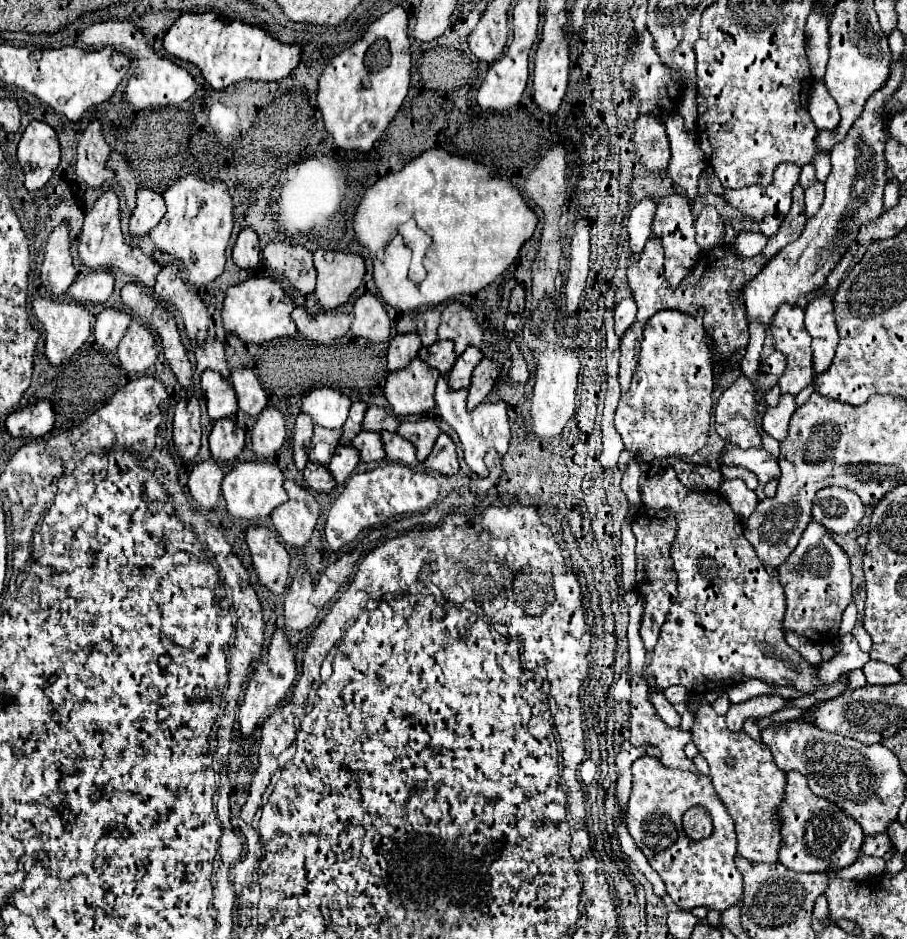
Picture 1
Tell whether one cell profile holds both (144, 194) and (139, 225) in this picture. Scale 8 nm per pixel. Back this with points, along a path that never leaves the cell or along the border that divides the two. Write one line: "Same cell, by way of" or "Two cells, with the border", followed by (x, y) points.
Same cell, by way of (140, 225)

